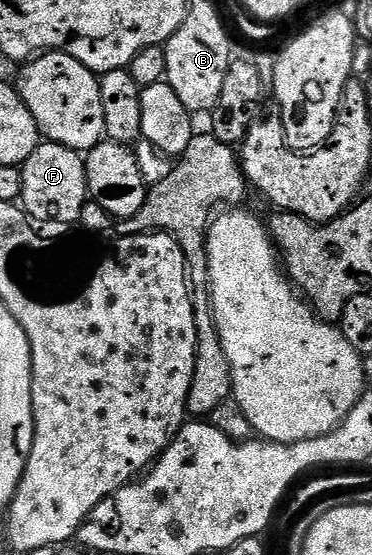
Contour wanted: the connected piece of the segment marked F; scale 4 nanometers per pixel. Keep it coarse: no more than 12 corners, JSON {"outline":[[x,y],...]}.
{"outline":[[42,141],[21,166],[33,222],[80,223],[82,151]]}

